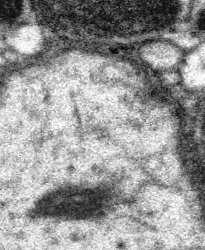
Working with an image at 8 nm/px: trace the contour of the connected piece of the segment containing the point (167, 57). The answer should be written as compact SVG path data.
M147 40L139 49L139 56L153 71L179 69L186 57L186 50L174 40Z

